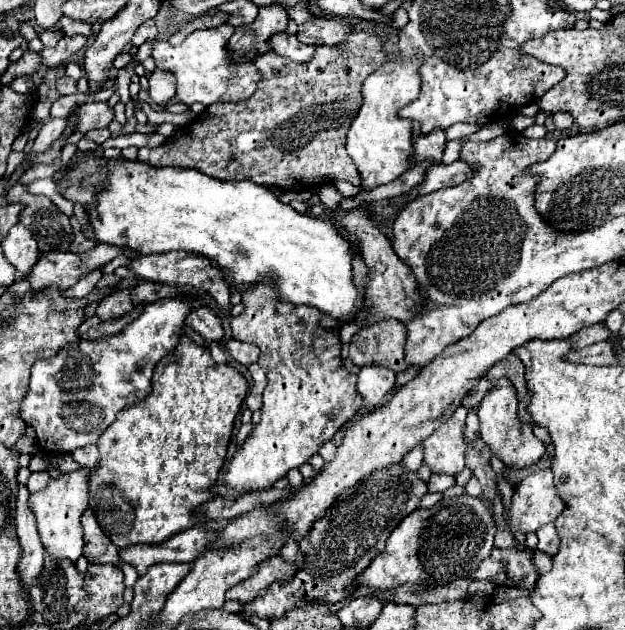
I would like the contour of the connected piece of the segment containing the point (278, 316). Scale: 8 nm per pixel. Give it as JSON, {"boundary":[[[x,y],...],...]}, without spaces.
{"boundary":[[[266,283],[254,285],[252,289],[244,291],[242,303],[246,309],[242,315],[232,317],[230,329],[234,339],[254,343],[262,349],[258,363],[266,371],[268,385],[262,397],[262,409],[260,409],[262,419],[254,427],[252,435],[238,447],[238,451],[230,459],[228,469],[224,473],[224,485],[238,493],[252,493],[252,491],[270,489],[290,469],[306,463],[320,449],[322,443],[330,441],[334,433],[358,413],[358,409],[362,407],[362,397],[356,391],[356,375],[348,373],[342,367],[338,333],[332,329],[318,327],[318,319],[322,317],[320,311],[314,311],[312,307],[280,301],[274,295],[274,291],[266,287]]]}

